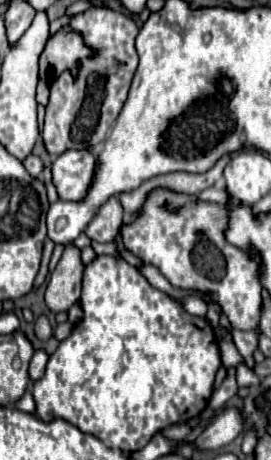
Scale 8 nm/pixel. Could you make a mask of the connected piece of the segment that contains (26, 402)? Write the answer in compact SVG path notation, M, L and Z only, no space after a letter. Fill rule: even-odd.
M26 390L26 394L16 402L16 408L22 410L22 412L28 412L28 414L34 414L34 416L36 416L36 406L34 406L32 392L30 392L30 390Z

